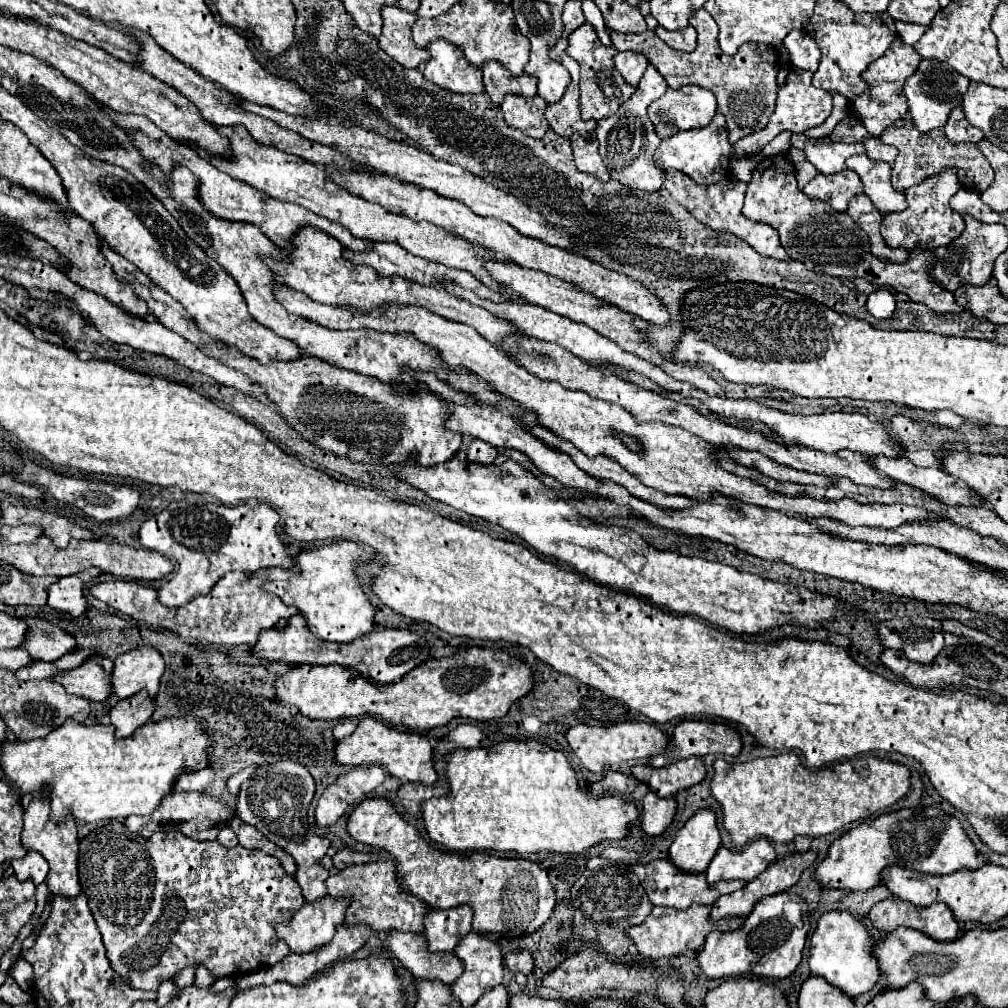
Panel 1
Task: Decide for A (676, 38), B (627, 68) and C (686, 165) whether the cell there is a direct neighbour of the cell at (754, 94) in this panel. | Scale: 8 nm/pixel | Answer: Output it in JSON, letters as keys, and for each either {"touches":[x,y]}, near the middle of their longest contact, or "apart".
{"A":{"touches":[678,49]},"B":{"touches":[636,53]},"C":{"touches":[726,128]}}

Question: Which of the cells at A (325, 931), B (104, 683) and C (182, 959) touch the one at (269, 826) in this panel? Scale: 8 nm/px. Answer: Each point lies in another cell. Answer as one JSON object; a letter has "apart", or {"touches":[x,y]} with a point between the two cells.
{"A":{"touches":[316,899]},"B":"apart","C":{"touches":[300,888]}}

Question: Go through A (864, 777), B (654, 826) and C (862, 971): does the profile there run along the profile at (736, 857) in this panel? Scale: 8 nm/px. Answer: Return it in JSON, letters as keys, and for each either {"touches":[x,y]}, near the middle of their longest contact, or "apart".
{"A":{"touches":[751,842]},"B":"apart","C":"apart"}

